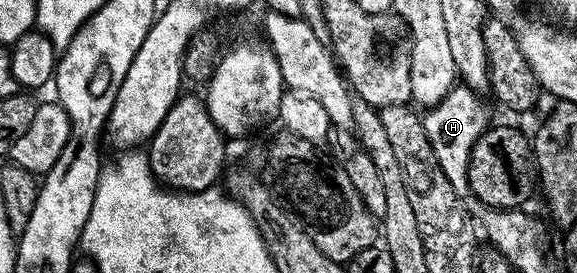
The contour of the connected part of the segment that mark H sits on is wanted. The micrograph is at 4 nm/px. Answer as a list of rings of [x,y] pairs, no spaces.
[[[456,85],[445,99],[435,107],[427,108],[422,115],[426,137],[434,149],[434,157],[438,157],[438,165],[446,175],[446,181],[450,181],[450,185],[461,197],[469,194],[468,165],[474,145],[490,126],[487,109],[476,99],[479,99],[477,92],[463,85]]]

